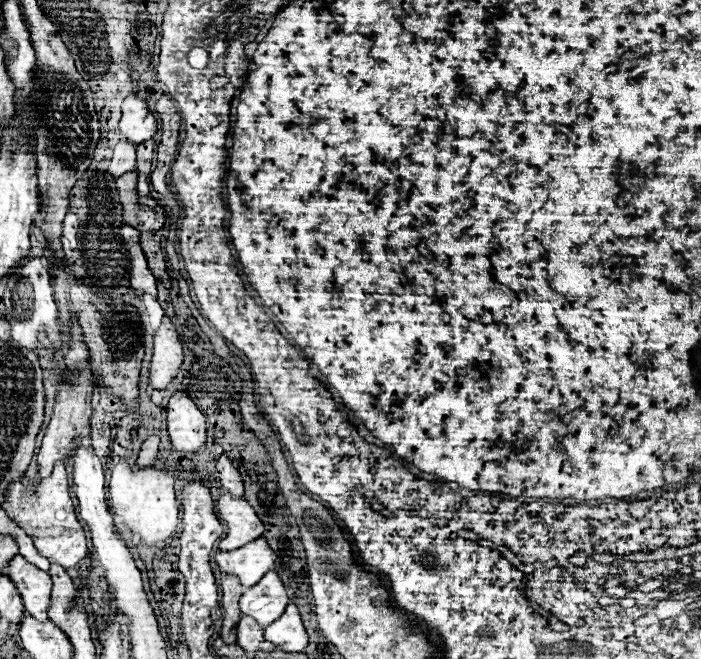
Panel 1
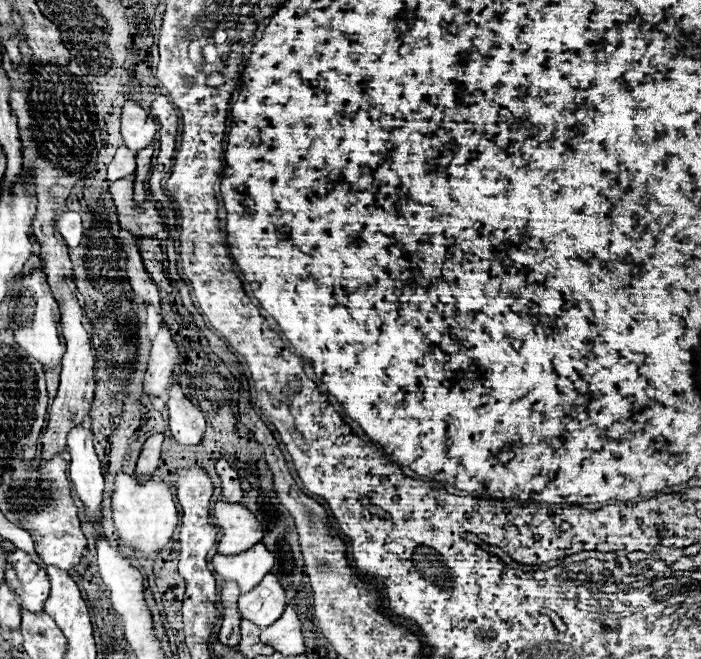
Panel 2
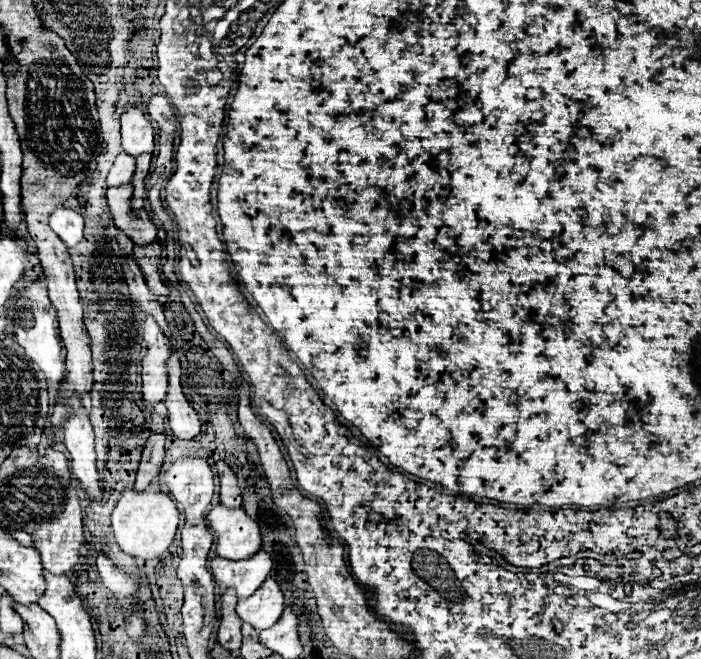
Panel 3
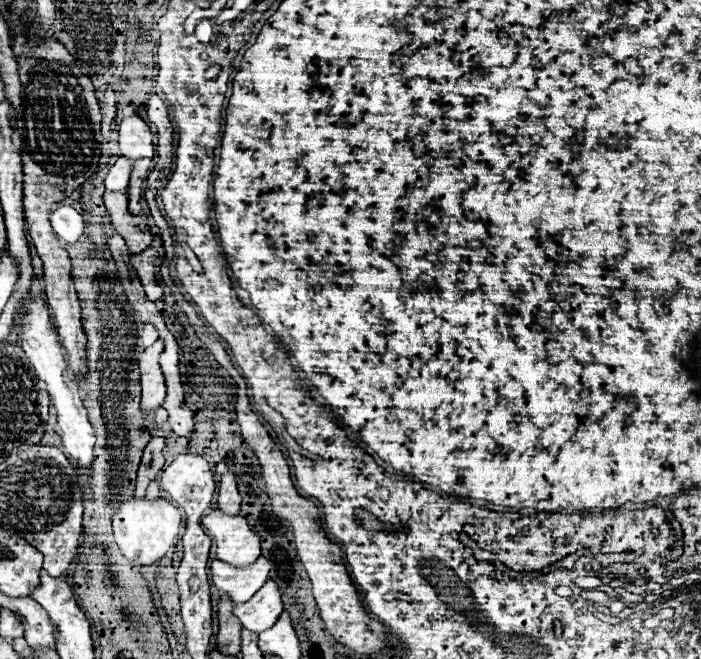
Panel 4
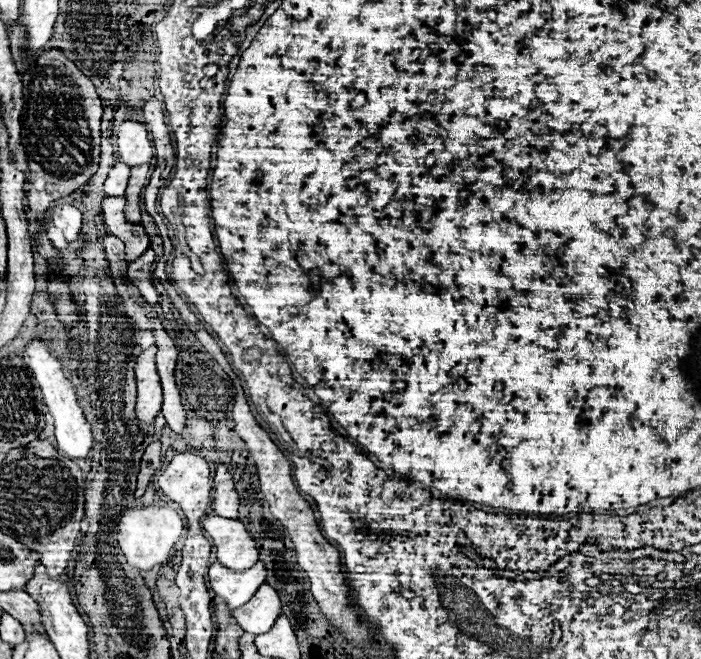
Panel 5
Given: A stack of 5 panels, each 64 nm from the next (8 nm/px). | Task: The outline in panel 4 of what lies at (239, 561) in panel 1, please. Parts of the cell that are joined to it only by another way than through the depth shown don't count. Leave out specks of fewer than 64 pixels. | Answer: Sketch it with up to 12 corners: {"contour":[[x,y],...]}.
{"contour":[[264,556],[248,566],[212,560],[214,586],[234,604],[264,586],[272,564]]}

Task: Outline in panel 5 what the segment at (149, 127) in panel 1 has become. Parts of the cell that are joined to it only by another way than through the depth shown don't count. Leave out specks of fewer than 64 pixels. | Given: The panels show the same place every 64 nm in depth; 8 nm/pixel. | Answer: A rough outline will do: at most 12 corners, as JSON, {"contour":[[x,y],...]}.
{"contour":[[126,120],[118,132],[120,160],[150,162],[152,138],[142,122]]}

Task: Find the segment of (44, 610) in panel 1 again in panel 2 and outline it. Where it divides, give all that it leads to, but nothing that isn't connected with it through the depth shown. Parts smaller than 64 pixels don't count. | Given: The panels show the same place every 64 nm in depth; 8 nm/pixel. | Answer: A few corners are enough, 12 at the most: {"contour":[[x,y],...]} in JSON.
{"contour":[[26,552],[8,554],[4,582],[24,610],[44,612],[50,580]]}

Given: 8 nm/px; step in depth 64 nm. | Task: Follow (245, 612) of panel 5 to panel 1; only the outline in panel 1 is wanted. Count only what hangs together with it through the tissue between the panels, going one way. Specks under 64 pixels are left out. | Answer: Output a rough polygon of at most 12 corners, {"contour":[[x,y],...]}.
{"contour":[[268,572],[240,598],[242,614],[268,626],[288,606],[286,588]]}

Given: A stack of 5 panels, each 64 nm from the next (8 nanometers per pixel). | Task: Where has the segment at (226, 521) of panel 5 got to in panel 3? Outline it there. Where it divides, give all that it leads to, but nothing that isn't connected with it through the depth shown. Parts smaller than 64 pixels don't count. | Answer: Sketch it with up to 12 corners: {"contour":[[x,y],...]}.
{"contour":[[216,504],[206,524],[222,558],[260,550],[258,524],[242,508]]}

